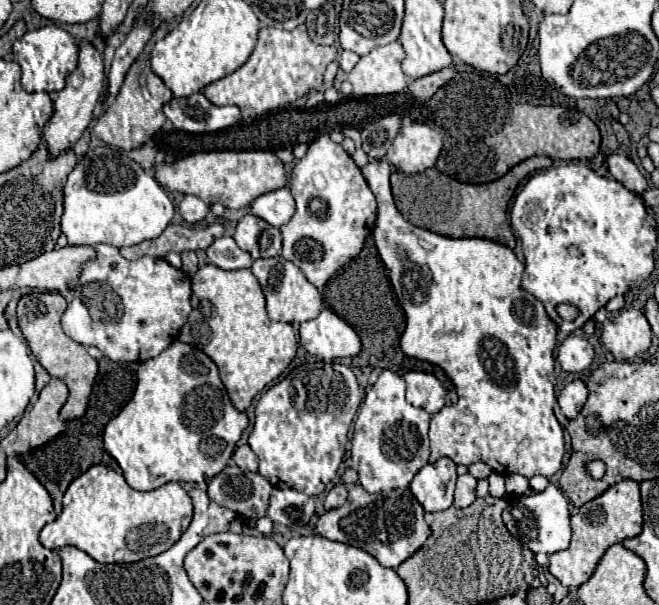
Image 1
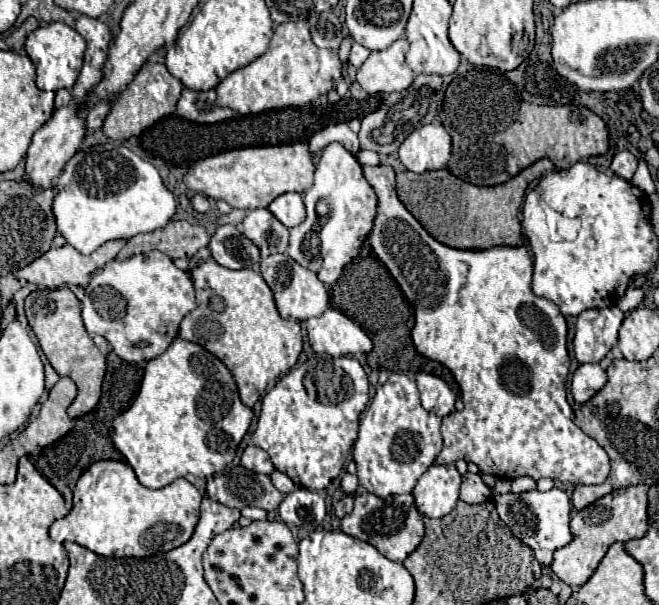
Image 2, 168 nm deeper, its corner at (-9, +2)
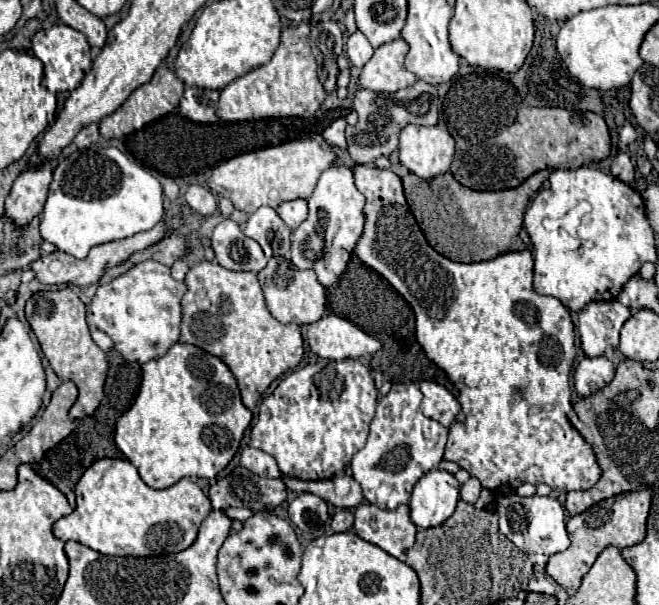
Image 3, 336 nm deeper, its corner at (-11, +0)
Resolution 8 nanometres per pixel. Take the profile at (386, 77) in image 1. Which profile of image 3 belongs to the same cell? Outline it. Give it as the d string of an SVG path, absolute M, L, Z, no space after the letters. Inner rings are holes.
M403 38L375 48L375 54L361 70L359 84L371 92L397 92L413 86L417 76L403 66L407 50L409 46Z

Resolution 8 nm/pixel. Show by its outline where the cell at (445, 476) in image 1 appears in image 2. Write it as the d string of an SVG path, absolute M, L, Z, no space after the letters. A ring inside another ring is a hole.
M429 466L413 488L417 508L429 518L443 518L455 508L459 500L459 486L461 474L455 466Z

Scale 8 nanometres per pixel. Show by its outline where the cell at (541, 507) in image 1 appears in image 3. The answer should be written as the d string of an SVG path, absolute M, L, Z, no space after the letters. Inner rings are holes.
M497 496L497 514L501 534L505 534L523 552L541 552L551 556L563 552L569 546L569 536L565 530L565 508L551 496Z

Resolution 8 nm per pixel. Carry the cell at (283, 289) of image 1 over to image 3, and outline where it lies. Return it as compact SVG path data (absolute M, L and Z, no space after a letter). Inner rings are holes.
M271 258L259 272L259 282L267 300L267 308L279 322L293 322L297 326L317 322L325 314L325 288L319 284L313 270L297 270L287 258Z

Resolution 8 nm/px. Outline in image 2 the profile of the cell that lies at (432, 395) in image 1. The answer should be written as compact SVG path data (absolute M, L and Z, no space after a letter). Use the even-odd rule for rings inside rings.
M419 372L417 388L421 392L421 404L425 410L435 412L437 416L447 416L455 410L455 394L439 376Z

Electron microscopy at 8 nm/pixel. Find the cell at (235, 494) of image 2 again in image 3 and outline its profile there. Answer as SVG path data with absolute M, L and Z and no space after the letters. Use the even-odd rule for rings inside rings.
M237 466L229 476L217 480L209 488L209 498L215 510L237 506L261 512L277 508L287 498L287 486L283 478L261 478Z

